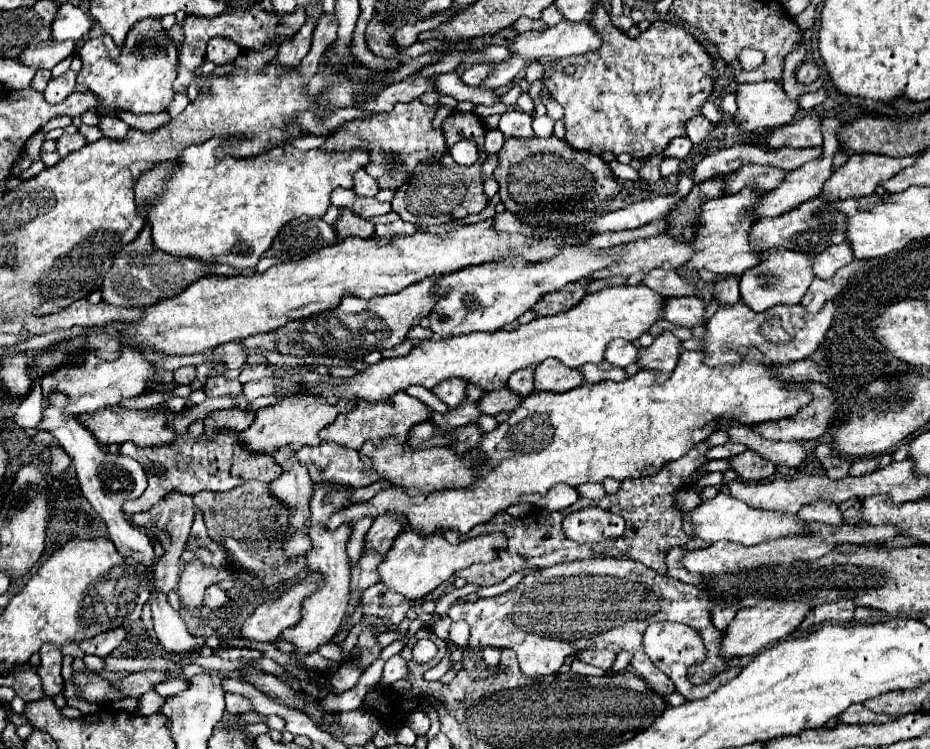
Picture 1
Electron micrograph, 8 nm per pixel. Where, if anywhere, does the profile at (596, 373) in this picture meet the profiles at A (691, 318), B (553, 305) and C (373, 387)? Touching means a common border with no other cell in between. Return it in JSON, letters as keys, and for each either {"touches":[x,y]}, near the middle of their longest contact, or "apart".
{"A":"apart","B":"apart","C":{"touches":[590,362]}}

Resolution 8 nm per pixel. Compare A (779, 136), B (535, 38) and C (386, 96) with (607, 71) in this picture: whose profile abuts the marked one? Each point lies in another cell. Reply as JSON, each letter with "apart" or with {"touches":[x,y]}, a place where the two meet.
{"A":"apart","B":{"touches":[589,51]},"C":"apart"}

